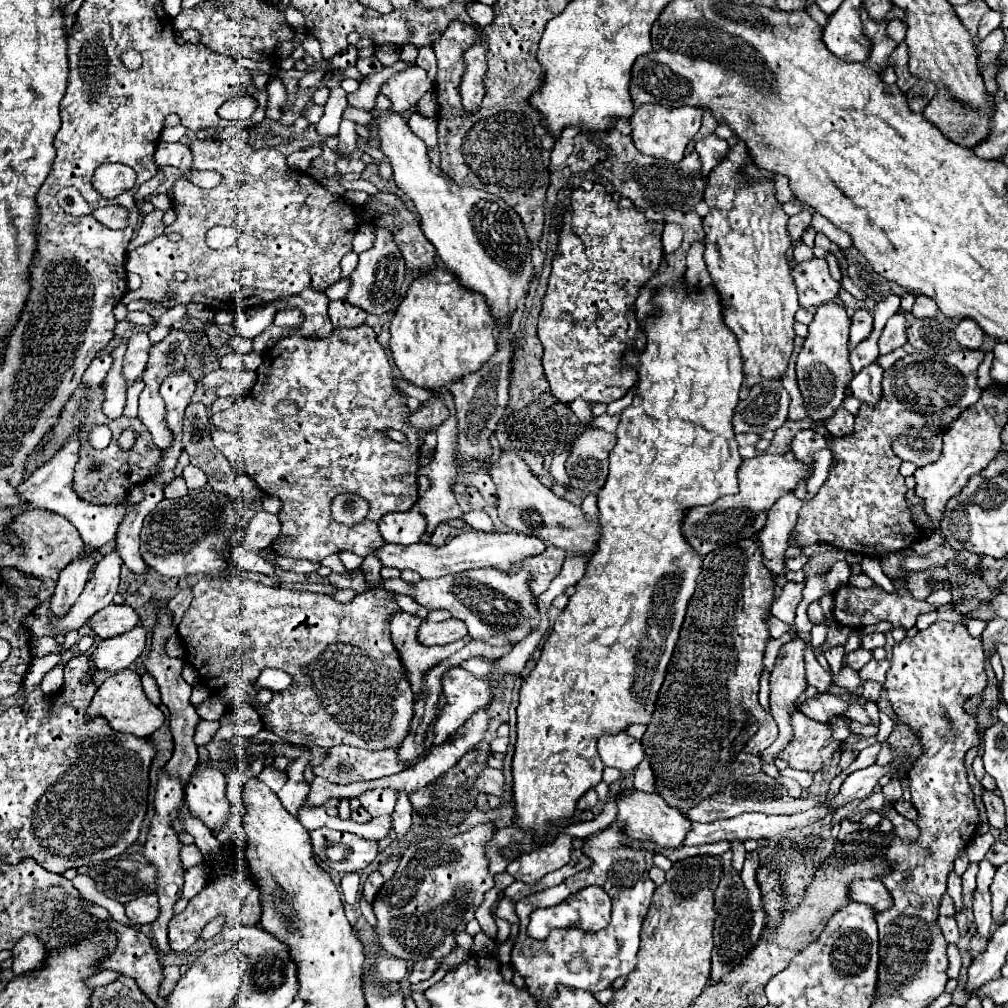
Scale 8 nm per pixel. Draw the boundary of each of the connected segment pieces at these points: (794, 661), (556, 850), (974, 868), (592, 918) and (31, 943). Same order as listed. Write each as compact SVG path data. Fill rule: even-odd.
M792 638L790 642L786 642L780 648L776 666L770 674L770 714L774 716L774 720L778 722L780 734L774 740L772 746L768 746L762 752L762 762L764 764L774 764L776 756L780 756L780 752L786 748L786 744L790 744L792 740L792 714L796 712L796 700L800 698L800 694L806 690L806 678L804 678L804 660L802 660L802 650L804 650L804 642L800 638Z
M600 818L590 820L590 822L568 824L552 844L542 846L538 850L532 850L532 852L512 860L506 868L506 872L524 884L536 884L548 872L558 870L564 864L568 864L574 836L586 838L588 834L594 834L598 830L604 830L604 828L606 828L606 824L602 824Z
M970 864L968 868L966 868L966 872L962 874L962 892L964 892L964 898L968 900L972 894L974 894L974 890L976 890L976 874L978 874L978 864Z
M586 886L586 888L570 894L570 898L566 898L564 902L560 902L556 906L536 908L532 912L532 916L530 916L528 936L536 938L536 940L544 940L554 928L566 928L566 926L598 932L598 930L602 930L602 928L608 926L608 922L610 922L610 908L612 908L612 902L606 896L604 888L600 888L600 886Z
M24 936L12 948L12 958L14 958L14 966L12 966L14 976L24 976L36 972L48 958L48 952L38 942L38 938Z

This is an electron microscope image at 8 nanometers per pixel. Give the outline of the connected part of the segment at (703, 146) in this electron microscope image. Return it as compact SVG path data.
M716 134L706 136L704 140L696 142L696 152L700 156L700 164L702 164L702 174L708 176L710 170L726 156L728 152L728 142L720 140Z

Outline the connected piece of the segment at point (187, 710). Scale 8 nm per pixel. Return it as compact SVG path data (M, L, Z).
M164 608L164 610L158 612L158 624L156 624L154 636L152 636L152 650L144 660L144 670L156 680L162 702L170 708L170 730L172 730L172 736L174 736L174 754L168 760L168 764L164 766L164 770L168 772L168 776L180 778L180 782L186 784L190 774L194 772L194 768L198 764L198 752L196 752L196 744L194 744L194 728L196 728L200 716L196 714L196 708L190 702L192 686L188 682L184 682L184 678L180 676L184 662L180 658L168 658L164 654L164 642L172 634L176 634L176 630L170 628L170 612Z

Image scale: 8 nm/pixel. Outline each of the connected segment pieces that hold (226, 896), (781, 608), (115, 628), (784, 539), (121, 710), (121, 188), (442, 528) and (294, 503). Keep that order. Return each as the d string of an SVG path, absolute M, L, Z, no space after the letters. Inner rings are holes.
M228 844L214 858L206 862L208 884L198 892L186 906L184 912L176 914L168 924L168 942L174 952L186 952L198 938L200 930L218 916L224 916L226 926L256 926L260 922L260 900L258 888L250 876L250 866L240 862L244 846Z
M786 582L784 588L780 590L778 598L772 602L772 616L780 618L786 624L794 622L794 614L796 614L796 606L802 600L802 590L804 590L804 582L796 584L796 582Z
M108 604L92 616L92 630L100 638L114 638L132 630L140 622L140 616L128 604Z
M788 492L782 496L768 512L768 522L758 534L760 546L764 552L764 564L772 570L774 576L784 574L784 552L788 548L788 536L792 528L796 526L798 512L806 504L806 500L800 500L794 496L794 492Z
M120 670L100 684L88 706L88 718L92 716L104 716L118 732L130 732L140 738L150 736L164 724L162 710L146 698L140 684L140 674L136 674L134 670Z
M105 163L96 168L92 184L106 198L114 198L116 194L122 194L134 187L136 178L134 170L126 164Z
M440 522L436 532L434 532L434 536L432 536L432 544L444 544L448 534L450 534L450 530L452 530L452 526L448 522Z
M368 324L354 328L334 328L328 338L286 336L280 338L270 350L262 354L262 364L256 370L258 382L248 396L240 398L232 408L214 414L212 422L218 430L236 432L242 440L244 470L266 494L282 500L280 522L282 536L272 546L282 556L302 558L310 562L322 562L326 556L342 550L350 550L360 558L372 554L384 544L378 532L378 520L388 512L410 510L418 500L418 450L420 432L410 426L410 408L406 406L406 394L396 386L394 370L390 368L384 348L378 344L374 330ZM280 402L292 402L298 406L294 416L280 416L276 406ZM386 430L400 430L406 440L394 442ZM338 492L356 492L370 504L366 520L358 526L340 526L330 518L330 502ZM284 536L294 536L294 544L280 544Z

